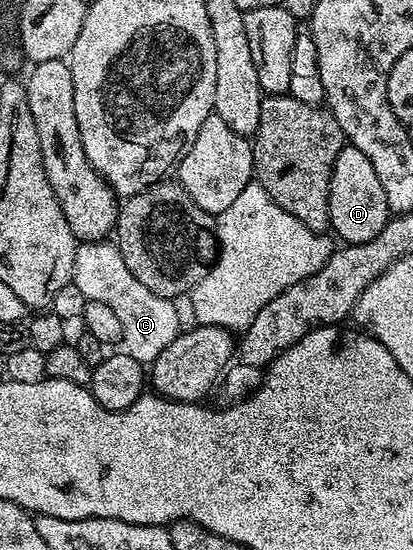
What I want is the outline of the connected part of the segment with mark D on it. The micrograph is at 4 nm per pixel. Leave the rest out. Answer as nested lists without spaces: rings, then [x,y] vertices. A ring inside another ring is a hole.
[[[351,145],[345,146],[333,166],[331,173],[331,193],[329,194],[329,226],[332,234],[342,244],[366,243],[388,225],[391,212],[387,205],[387,197],[383,194],[383,185],[379,185],[379,177],[375,177],[375,169],[359,149]]]

